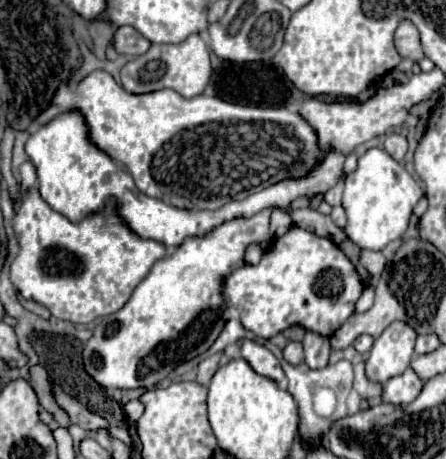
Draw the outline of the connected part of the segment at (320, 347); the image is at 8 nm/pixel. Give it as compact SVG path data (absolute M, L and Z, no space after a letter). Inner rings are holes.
M308 331L302 345L304 345L304 361L310 369L324 369L328 365L328 355L332 349L328 337L320 337L318 333Z

